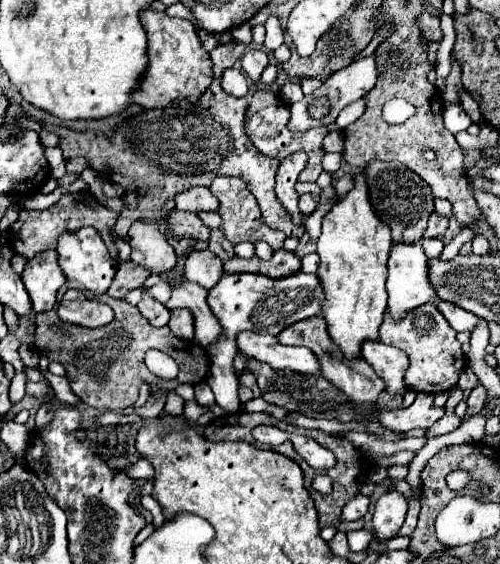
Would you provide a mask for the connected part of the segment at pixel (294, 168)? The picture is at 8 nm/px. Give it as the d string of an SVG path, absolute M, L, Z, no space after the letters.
M294 153L290 157L286 157L280 167L278 167L278 175L276 175L276 195L280 199L280 203L284 205L284 209L292 215L292 221L302 225L304 215L298 211L298 193L294 191L294 183L300 175L300 171L304 169L306 163L306 155L304 153Z

